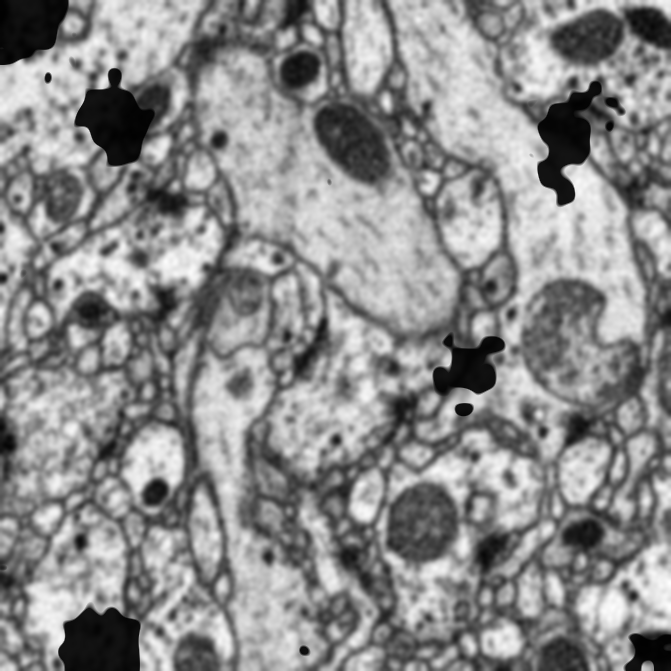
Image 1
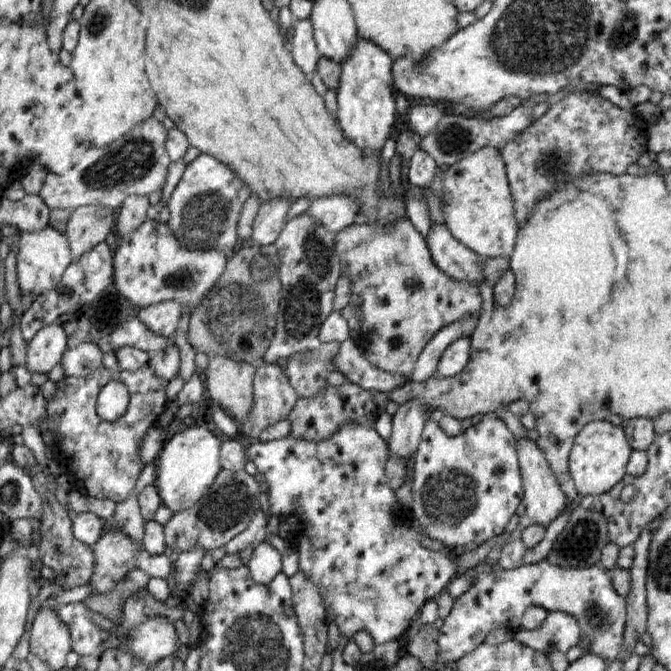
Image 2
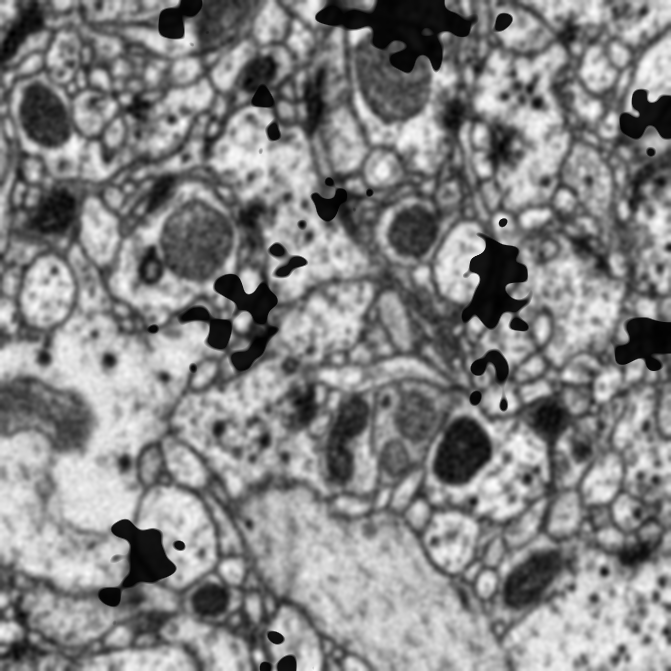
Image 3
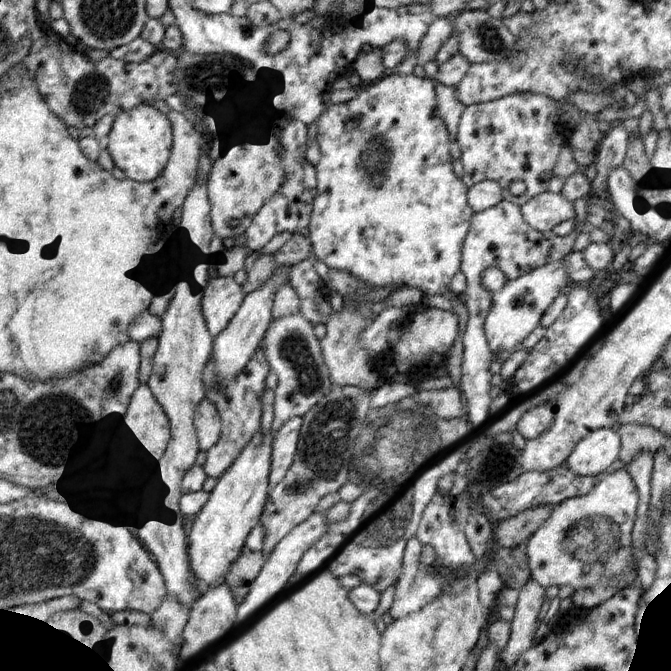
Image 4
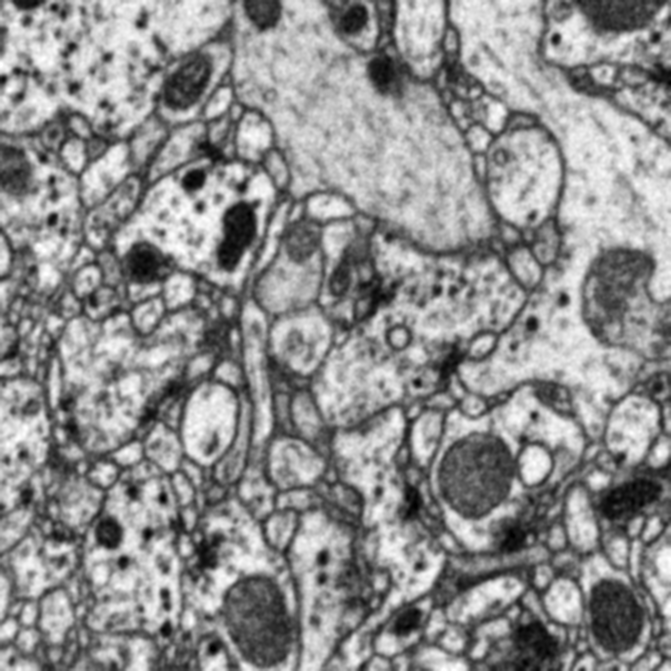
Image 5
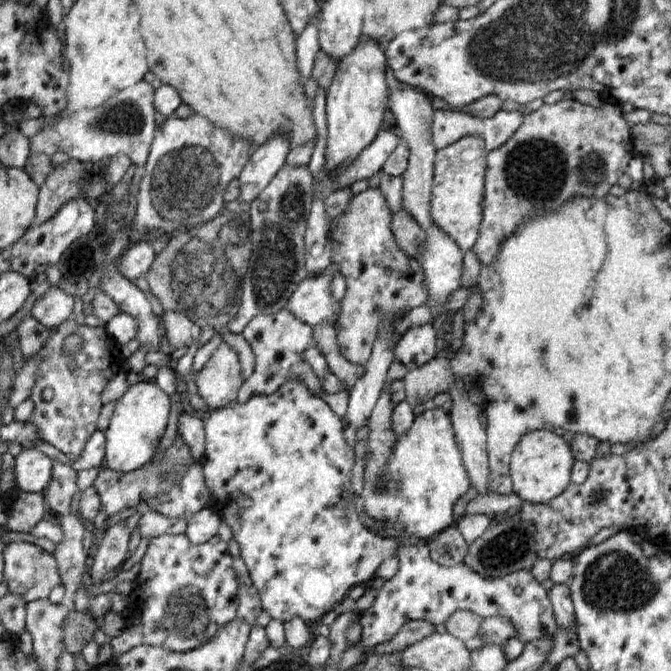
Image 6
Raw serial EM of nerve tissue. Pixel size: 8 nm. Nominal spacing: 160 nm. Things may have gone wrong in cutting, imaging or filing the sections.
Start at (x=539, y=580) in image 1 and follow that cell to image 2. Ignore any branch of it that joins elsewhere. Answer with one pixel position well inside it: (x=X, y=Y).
(x=544, y=500)

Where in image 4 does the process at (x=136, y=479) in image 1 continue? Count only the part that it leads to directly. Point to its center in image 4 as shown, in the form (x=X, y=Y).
(x=513, y=311)

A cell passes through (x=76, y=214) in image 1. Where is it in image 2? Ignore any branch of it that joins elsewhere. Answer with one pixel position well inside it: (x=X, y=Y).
(x=43, y=256)

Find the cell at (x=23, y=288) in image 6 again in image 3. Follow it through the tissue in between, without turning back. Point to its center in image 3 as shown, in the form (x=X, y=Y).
(x=606, y=381)

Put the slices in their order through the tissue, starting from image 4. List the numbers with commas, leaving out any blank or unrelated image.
4, 6, 2, 3, 5, 1

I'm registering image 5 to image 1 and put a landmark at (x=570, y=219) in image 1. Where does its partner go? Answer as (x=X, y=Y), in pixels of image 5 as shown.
(x=618, y=175)

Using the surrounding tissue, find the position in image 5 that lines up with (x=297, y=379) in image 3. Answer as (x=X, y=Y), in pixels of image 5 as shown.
(x=396, y=322)

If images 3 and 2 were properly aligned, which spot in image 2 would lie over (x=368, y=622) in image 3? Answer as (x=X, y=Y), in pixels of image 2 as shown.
(x=285, y=113)

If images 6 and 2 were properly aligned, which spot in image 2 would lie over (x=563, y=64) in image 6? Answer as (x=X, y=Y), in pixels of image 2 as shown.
(x=574, y=56)

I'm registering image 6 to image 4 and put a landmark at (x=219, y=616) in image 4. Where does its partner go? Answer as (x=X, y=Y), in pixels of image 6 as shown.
(x=339, y=49)

